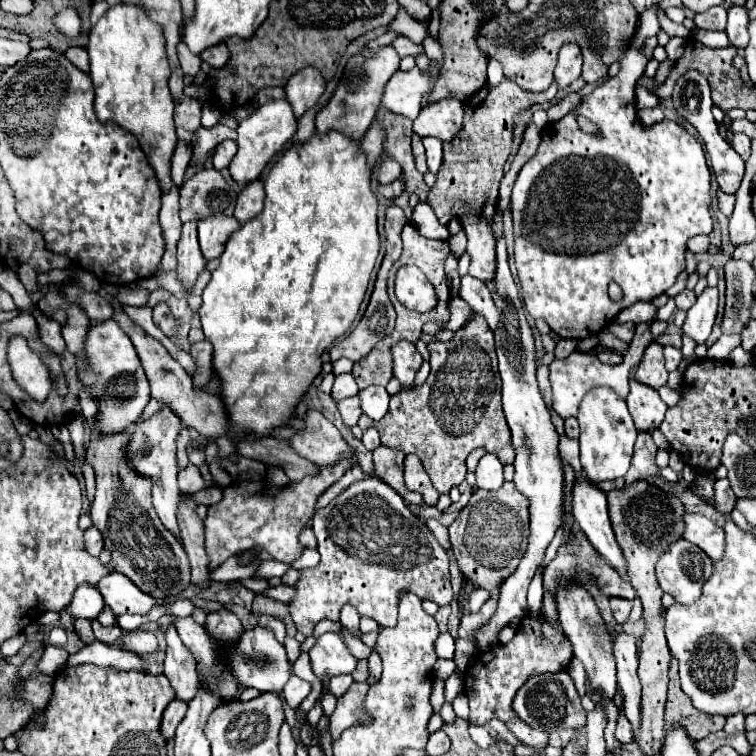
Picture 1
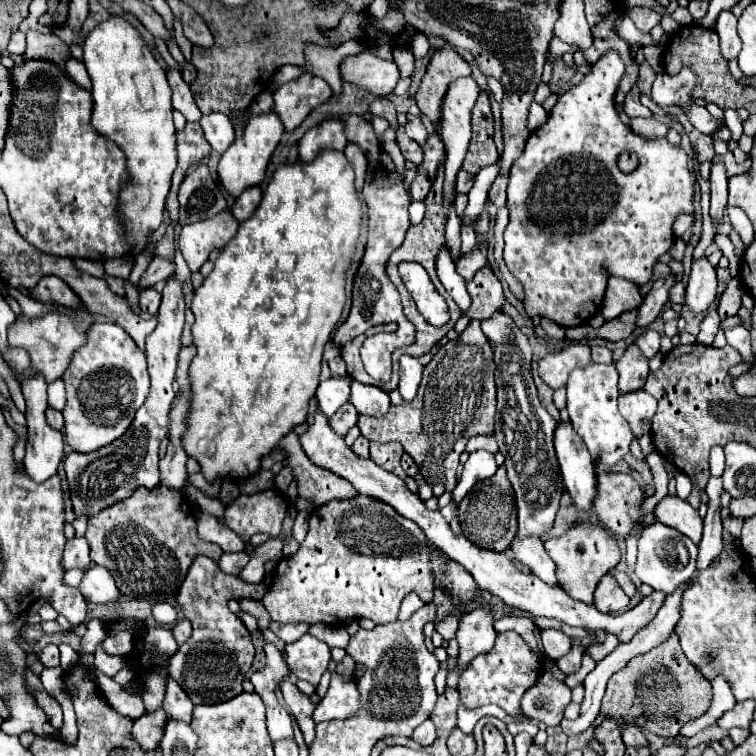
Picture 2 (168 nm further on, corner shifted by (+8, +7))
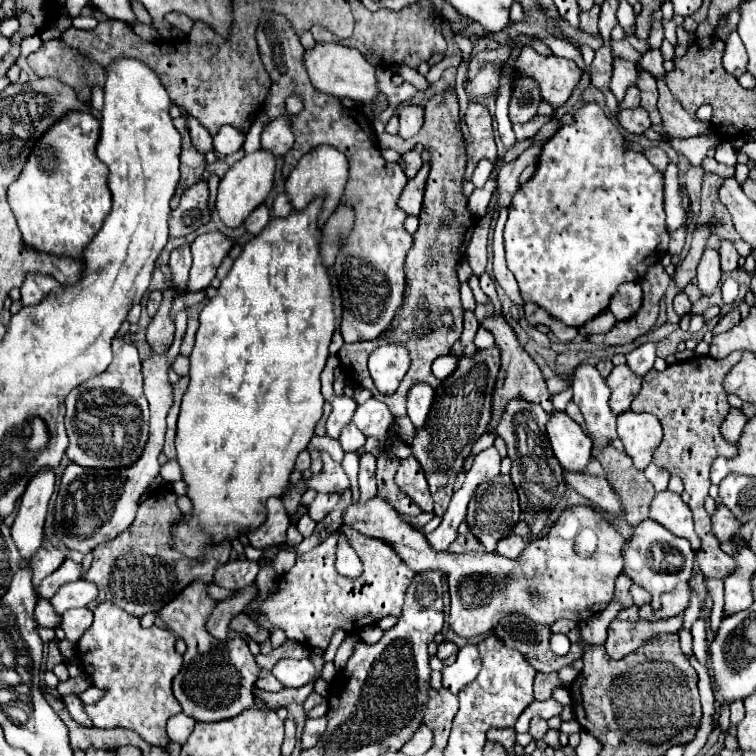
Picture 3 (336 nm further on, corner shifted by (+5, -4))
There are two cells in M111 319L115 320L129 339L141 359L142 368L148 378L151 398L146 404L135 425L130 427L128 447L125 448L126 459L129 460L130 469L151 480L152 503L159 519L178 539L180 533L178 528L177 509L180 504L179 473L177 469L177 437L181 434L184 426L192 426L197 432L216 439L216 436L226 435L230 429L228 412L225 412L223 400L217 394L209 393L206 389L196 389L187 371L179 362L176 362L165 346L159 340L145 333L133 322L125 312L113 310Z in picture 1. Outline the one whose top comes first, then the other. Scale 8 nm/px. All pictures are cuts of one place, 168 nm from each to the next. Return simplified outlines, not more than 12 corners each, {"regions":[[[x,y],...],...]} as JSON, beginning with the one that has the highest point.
{"regions":[[[125,312],[119,324],[141,359],[151,398],[211,440],[228,433],[221,397],[194,388],[185,368]],[[161,407],[130,427],[130,469],[152,482],[152,503],[180,539],[175,453],[184,425]]]}

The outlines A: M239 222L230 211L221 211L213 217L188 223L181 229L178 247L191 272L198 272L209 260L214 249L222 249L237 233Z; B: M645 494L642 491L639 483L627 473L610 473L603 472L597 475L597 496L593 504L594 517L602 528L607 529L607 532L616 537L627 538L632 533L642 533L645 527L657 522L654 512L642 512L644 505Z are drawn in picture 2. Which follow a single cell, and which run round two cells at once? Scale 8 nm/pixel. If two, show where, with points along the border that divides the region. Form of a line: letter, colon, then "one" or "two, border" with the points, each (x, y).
A: one
B: one

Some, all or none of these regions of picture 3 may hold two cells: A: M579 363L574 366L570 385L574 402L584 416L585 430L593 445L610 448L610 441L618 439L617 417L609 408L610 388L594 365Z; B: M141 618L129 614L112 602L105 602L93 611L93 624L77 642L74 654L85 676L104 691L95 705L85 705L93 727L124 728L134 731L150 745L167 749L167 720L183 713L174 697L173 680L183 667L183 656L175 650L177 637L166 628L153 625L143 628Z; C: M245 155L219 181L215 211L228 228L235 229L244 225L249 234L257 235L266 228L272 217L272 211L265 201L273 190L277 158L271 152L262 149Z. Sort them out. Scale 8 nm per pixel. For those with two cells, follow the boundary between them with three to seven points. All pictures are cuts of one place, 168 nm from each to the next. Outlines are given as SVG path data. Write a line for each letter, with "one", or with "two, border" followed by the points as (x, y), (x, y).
A: one
B: one
C: two, border (264, 203), (261, 203), (247, 216), (243, 221), (244, 224)

